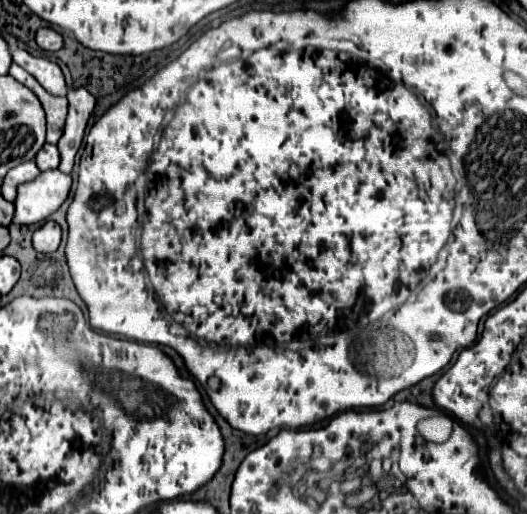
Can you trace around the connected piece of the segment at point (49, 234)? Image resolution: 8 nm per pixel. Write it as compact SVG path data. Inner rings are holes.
M46 221L40 229L34 231L32 243L34 243L36 251L40 251L40 253L52 253L52 251L58 249L60 239L62 239L60 225L56 221Z

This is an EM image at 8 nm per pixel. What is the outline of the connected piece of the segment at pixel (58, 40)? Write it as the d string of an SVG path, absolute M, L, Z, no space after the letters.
M42 27L36 33L36 43L44 51L58 51L62 47L62 35L50 27Z

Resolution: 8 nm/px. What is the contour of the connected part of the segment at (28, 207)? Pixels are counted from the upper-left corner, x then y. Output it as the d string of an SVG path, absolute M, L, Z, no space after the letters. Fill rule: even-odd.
M58 169L44 171L34 181L18 185L18 195L14 201L14 223L34 225L50 217L66 201L70 185L72 177L60 173Z

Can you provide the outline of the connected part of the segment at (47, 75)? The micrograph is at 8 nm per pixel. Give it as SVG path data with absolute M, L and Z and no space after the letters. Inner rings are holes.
M22 49L12 51L12 59L16 65L26 69L48 93L66 95L66 91L68 91L66 81L64 81L64 75L56 63L42 59L42 57L34 57Z

